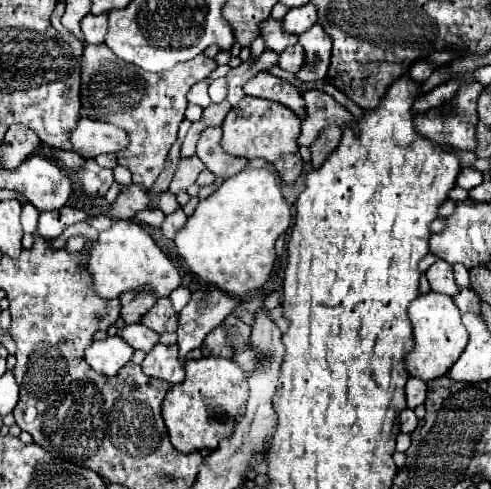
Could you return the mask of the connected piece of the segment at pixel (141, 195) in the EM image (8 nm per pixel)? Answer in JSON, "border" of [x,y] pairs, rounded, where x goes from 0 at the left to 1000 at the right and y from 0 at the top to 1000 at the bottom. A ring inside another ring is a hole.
{"border":[[[269,376],[257,393],[240,397],[232,417],[220,421],[220,442],[228,450],[265,450],[281,429],[293,425],[301,425],[301,389]]]}

